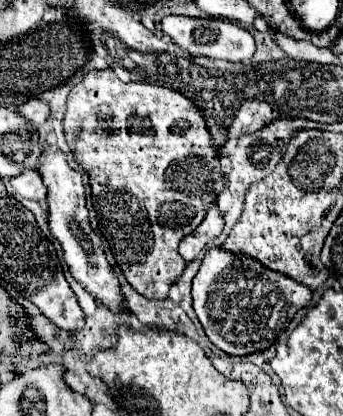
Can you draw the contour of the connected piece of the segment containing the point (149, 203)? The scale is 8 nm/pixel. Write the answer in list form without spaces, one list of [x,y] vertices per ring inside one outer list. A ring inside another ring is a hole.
[[[110,69],[94,70],[88,72],[84,78],[76,84],[70,94],[68,94],[68,104],[66,104],[66,116],[64,116],[64,132],[66,132],[66,142],[72,148],[72,154],[76,158],[76,162],[88,172],[90,176],[90,188],[92,188],[92,204],[96,208],[96,218],[100,222],[100,230],[102,236],[108,240],[112,254],[118,262],[118,266],[124,270],[126,280],[132,284],[132,288],[136,292],[140,292],[146,298],[166,298],[168,296],[168,288],[170,284],[182,274],[184,270],[184,260],[178,254],[178,244],[180,240],[194,232],[198,222],[202,222],[202,218],[206,216],[206,210],[210,210],[210,206],[216,204],[216,198],[222,194],[224,190],[224,172],[222,172],[222,162],[220,162],[220,154],[216,152],[216,148],[212,146],[212,138],[210,132],[206,130],[206,122],[202,118],[202,112],[198,112],[198,106],[194,106],[194,102],[190,102],[190,98],[186,98],[184,94],[172,90],[172,88],[162,88],[162,86],[150,86],[150,84],[124,84]]]

